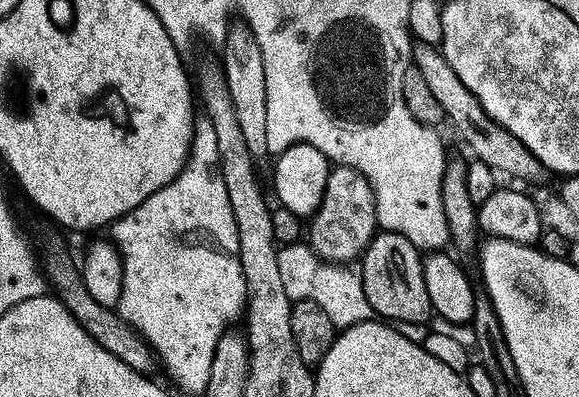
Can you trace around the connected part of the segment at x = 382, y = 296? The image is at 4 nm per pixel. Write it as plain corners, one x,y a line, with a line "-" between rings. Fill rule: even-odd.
392,230
376,233
361,255
361,281
366,305
376,310
378,317
399,322
423,322
432,313
429,292
425,288
421,252
405,236

